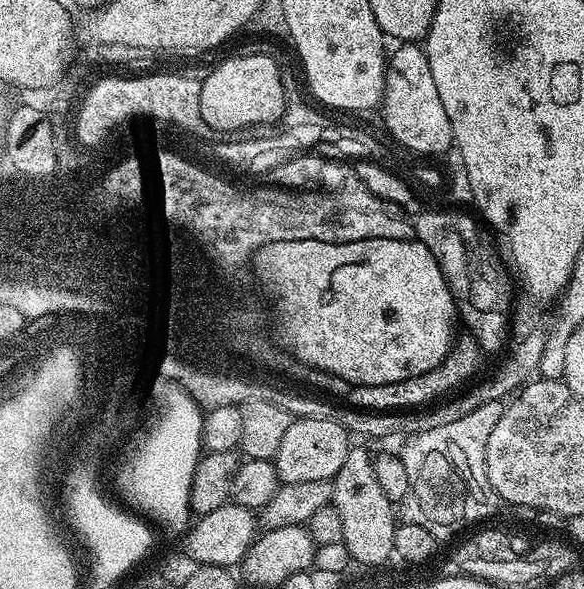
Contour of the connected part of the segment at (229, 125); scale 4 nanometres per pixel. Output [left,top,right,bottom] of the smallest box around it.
[199,52,287,131]

